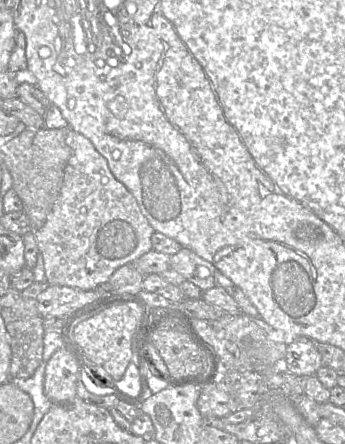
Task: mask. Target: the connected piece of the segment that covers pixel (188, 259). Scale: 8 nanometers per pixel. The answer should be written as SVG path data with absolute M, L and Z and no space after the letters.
M182 247L171 256L170 268L181 274L187 281L194 283L202 291L216 286L214 273L218 269L189 248Z

